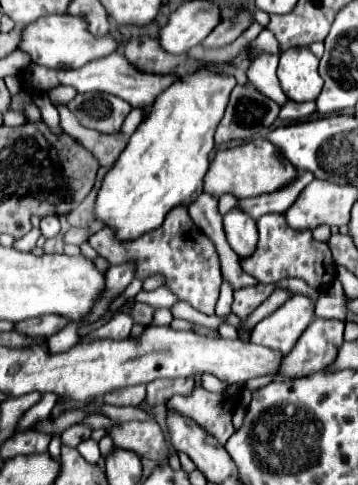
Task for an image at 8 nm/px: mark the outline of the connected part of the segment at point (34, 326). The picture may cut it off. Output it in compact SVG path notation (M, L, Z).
M43 315L37 319L25 319L21 323L17 323L17 331L25 333L25 335L55 335L57 331L61 331L61 327L65 327L69 323L69 317L63 315Z

